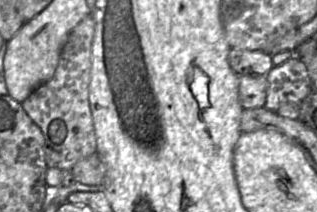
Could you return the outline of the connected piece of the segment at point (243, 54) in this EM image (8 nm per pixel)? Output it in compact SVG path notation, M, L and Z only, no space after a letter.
M231 50L228 62L238 76L266 76L274 67L271 55L263 51Z

